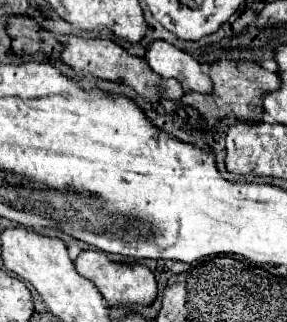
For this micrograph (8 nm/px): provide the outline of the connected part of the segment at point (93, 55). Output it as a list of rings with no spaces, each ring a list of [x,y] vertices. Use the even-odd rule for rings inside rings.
[[[67,34],[67,42],[63,44],[61,50],[61,60],[77,70],[85,70],[91,72],[97,78],[107,78],[107,80],[121,80],[125,84],[129,84],[137,94],[141,94],[145,100],[153,102],[157,106],[159,94],[167,96],[167,98],[181,98],[183,96],[183,88],[175,78],[163,78],[157,72],[153,72],[149,68],[149,64],[139,58],[139,56],[131,56],[123,46],[119,46],[113,40],[103,40],[103,38],[81,38],[75,34]]]

